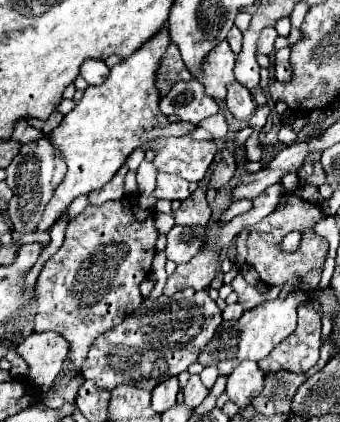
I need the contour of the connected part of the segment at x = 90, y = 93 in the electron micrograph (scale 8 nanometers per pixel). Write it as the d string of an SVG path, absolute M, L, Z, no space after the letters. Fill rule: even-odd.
M162 27L158 35L148 39L130 57L116 63L102 85L90 85L84 91L82 101L50 133L52 143L62 151L66 159L68 173L54 191L50 203L46 205L38 231L48 231L72 199L88 195L90 191L106 185L114 177L114 173L126 163L126 157L134 149L156 137L188 135L196 127L192 123L168 123L168 119L158 109L160 91L156 85L156 73L168 45L170 33L166 31L166 27Z

